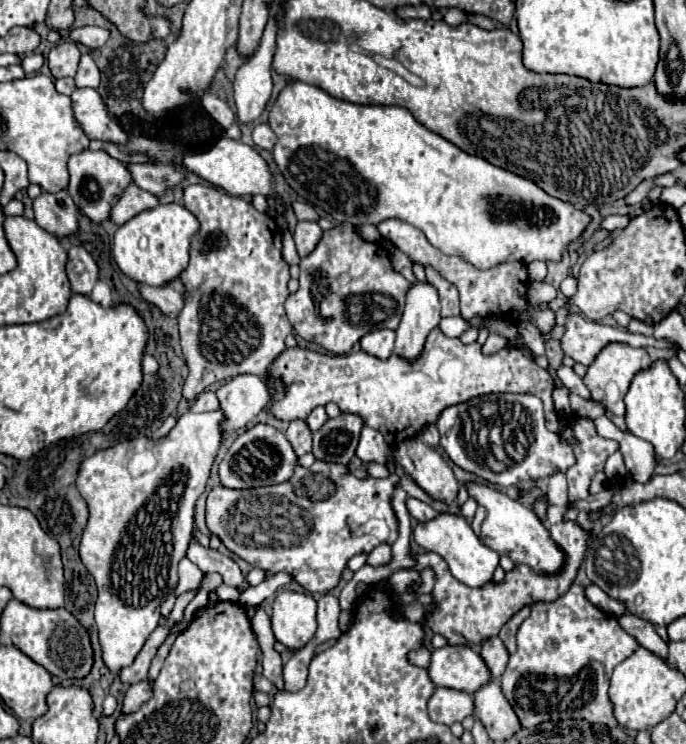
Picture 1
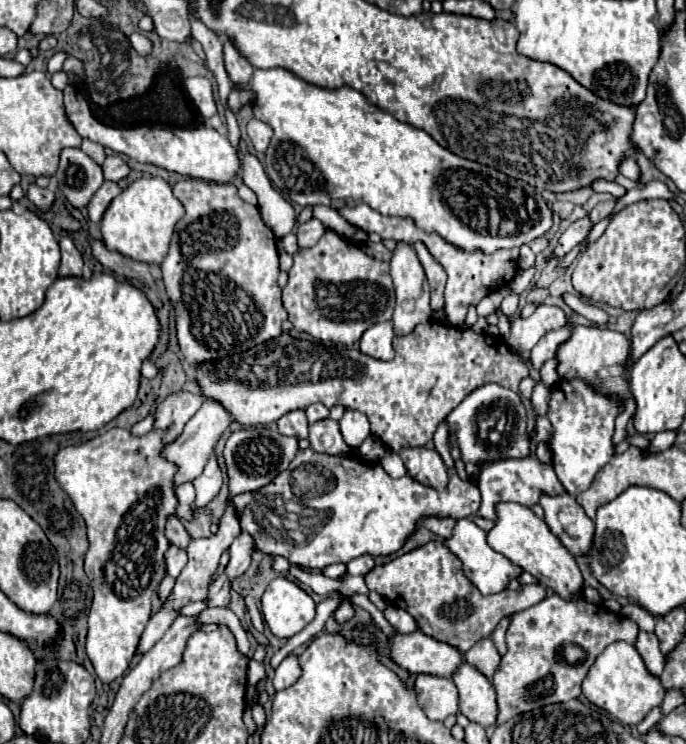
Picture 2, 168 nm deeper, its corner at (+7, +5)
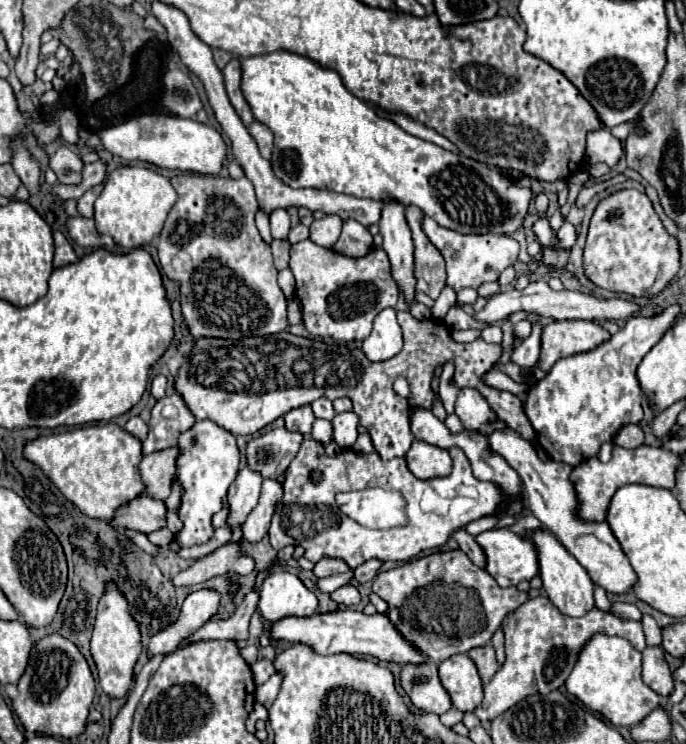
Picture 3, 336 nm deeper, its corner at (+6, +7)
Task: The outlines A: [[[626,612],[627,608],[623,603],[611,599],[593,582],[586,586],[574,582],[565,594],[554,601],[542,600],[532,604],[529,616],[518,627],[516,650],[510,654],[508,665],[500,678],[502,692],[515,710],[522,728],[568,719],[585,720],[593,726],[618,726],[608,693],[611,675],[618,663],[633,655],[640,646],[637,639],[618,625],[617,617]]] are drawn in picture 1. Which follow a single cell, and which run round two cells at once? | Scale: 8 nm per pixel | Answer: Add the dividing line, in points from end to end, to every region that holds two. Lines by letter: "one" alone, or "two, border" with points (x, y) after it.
A: two, border (584, 586), (584, 596), (598, 608), (612, 614), (616, 618)

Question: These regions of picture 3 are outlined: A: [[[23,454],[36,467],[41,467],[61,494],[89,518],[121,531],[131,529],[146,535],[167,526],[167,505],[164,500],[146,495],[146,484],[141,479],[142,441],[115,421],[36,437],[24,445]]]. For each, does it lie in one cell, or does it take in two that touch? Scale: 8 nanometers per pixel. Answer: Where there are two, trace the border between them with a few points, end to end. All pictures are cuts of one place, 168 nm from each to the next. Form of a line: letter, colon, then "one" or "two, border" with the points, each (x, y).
A: two, border (145, 495), (141, 494), (121, 507), (111, 520), (112, 525)

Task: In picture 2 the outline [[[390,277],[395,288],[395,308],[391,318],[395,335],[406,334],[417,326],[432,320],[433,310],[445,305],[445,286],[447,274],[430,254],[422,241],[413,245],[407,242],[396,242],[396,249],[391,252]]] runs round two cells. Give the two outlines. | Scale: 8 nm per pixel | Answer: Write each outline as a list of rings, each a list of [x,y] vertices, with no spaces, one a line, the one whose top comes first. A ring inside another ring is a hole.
[[[396,242],[396,249],[391,252],[390,277],[395,288],[395,308],[391,318],[395,335],[406,334],[417,326],[432,320],[433,308],[430,306],[430,287],[427,285],[425,270],[416,255],[413,245]]]
[[[416,241],[413,248],[426,273],[427,285],[430,287],[430,306],[438,310],[445,305],[447,274],[422,241]]]

